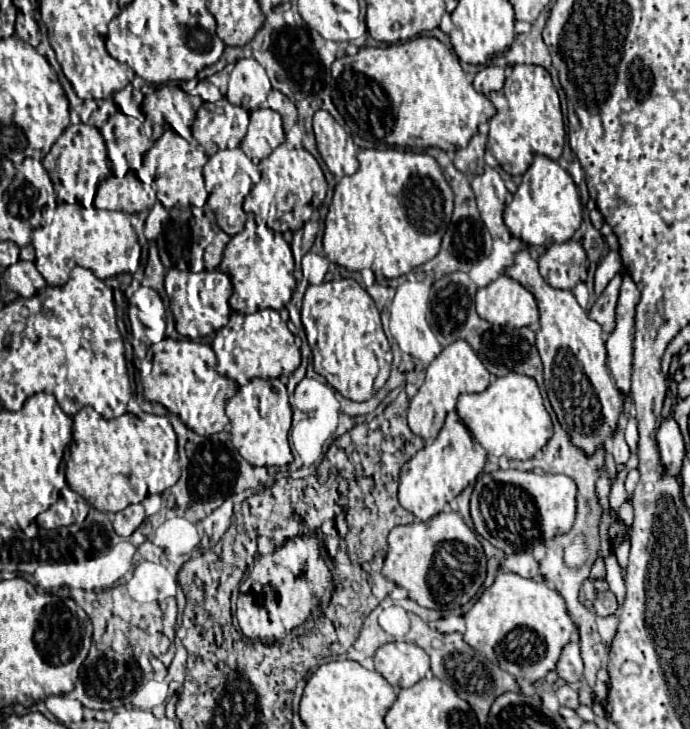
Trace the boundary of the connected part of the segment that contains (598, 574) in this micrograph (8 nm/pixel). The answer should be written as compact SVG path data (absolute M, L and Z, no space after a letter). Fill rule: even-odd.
M599 550L599 556L597 560L593 562L591 566L591 574L589 574L589 582L593 584L595 580L603 580L605 578L605 562L603 562L603 556L601 556L601 550Z

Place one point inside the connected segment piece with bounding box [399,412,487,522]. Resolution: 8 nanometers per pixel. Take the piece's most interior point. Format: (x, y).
(443, 467)

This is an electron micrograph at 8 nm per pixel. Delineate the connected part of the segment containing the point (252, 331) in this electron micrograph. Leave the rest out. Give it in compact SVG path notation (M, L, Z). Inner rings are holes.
M259 310L249 316L231 314L229 324L215 332L211 347L217 358L217 372L241 386L255 378L280 380L281 372L291 374L301 363L300 349L295 346L293 334L277 310Z

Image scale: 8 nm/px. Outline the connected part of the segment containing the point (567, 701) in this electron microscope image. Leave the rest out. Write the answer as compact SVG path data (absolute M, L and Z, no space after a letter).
M561 684L561 686L557 688L555 696L557 696L559 704L577 710L577 706L579 706L579 698L577 698L577 690L575 690L573 686L569 686L569 684Z

